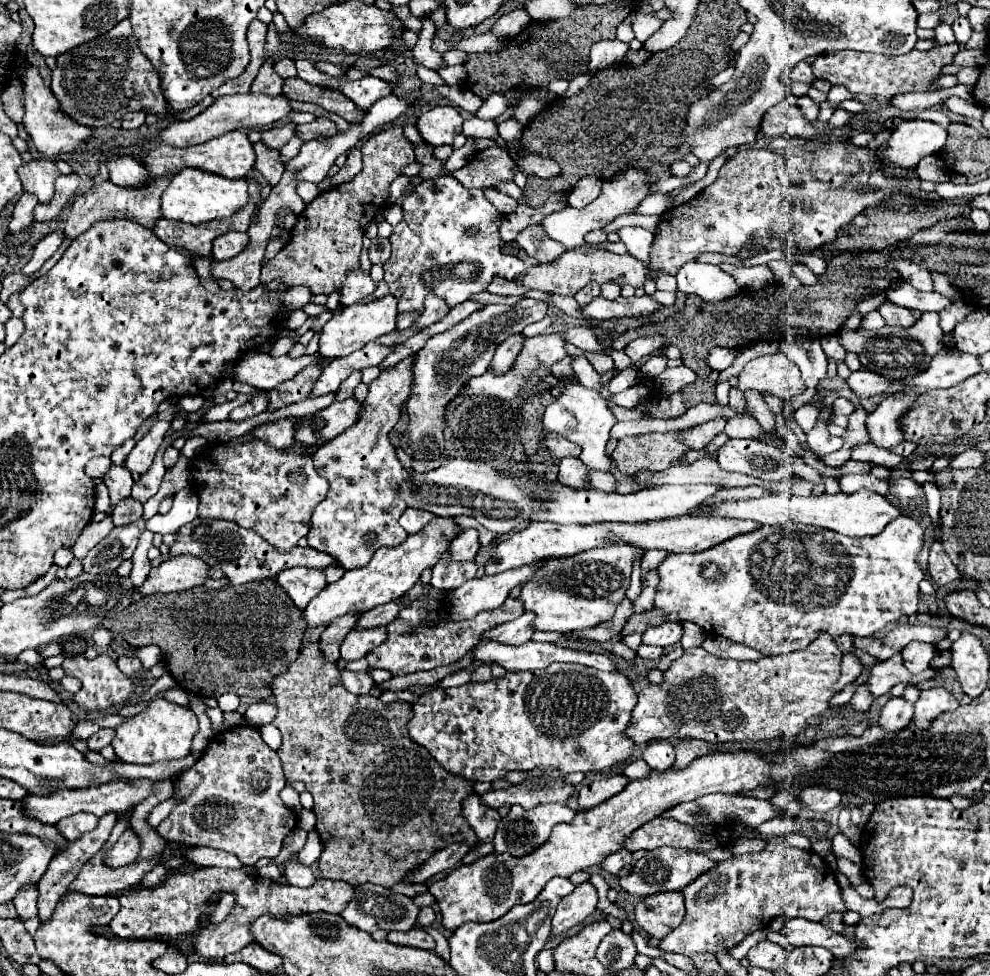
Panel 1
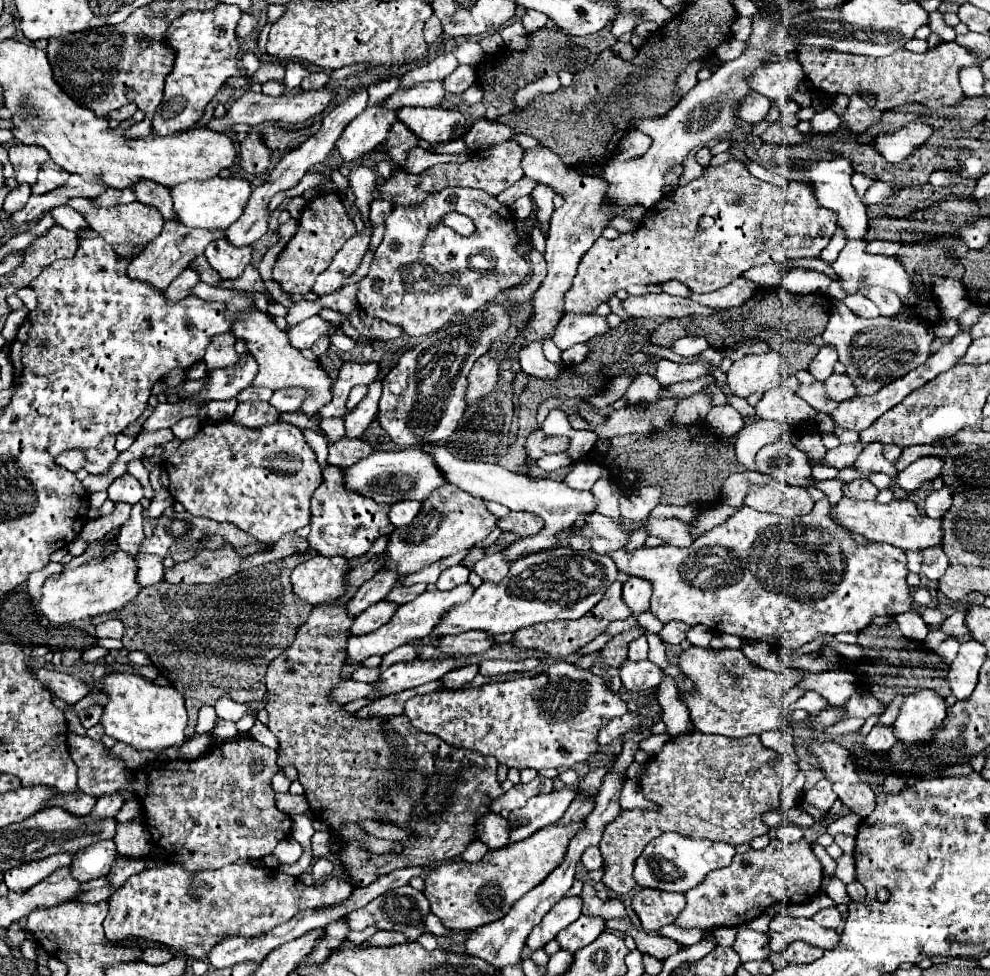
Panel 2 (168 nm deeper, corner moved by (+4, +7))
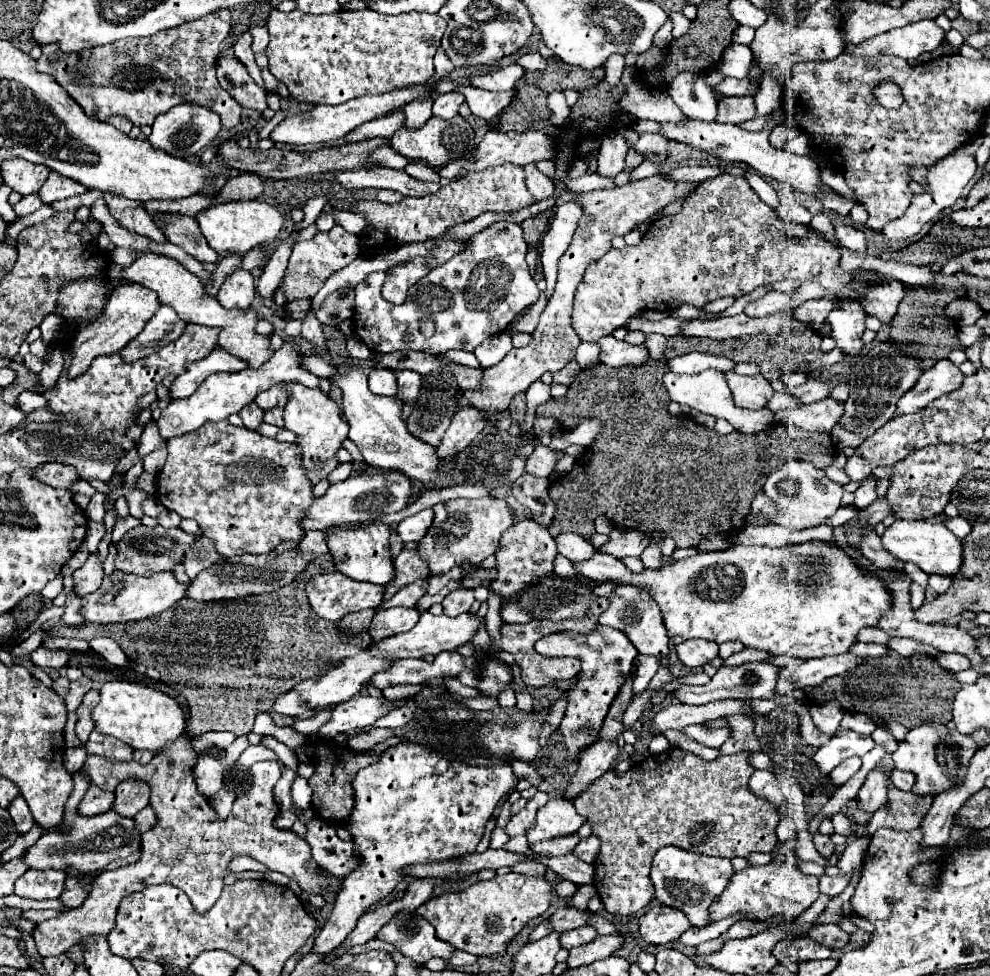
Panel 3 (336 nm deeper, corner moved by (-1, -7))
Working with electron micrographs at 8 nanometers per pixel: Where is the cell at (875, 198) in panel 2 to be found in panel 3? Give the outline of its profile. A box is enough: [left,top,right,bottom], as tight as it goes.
[848,204,869,225]

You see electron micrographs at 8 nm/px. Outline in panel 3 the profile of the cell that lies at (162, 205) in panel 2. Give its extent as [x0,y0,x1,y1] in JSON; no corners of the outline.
[164,214,218,262]

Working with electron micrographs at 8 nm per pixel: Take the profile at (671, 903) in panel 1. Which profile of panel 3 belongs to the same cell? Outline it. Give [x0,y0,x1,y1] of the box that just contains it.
[640,906,690,944]

